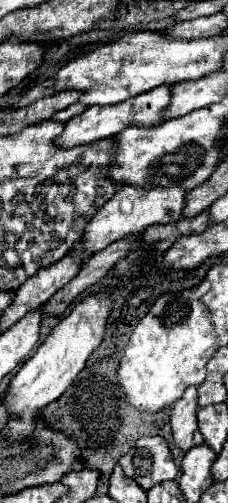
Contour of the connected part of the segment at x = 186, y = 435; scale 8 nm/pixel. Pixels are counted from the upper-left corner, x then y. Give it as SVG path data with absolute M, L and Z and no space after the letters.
M188 387L184 395L172 405L172 433L174 441L182 451L188 451L194 445L200 445L204 441L202 433L198 431L196 423L196 409L198 409L198 391L196 387Z

